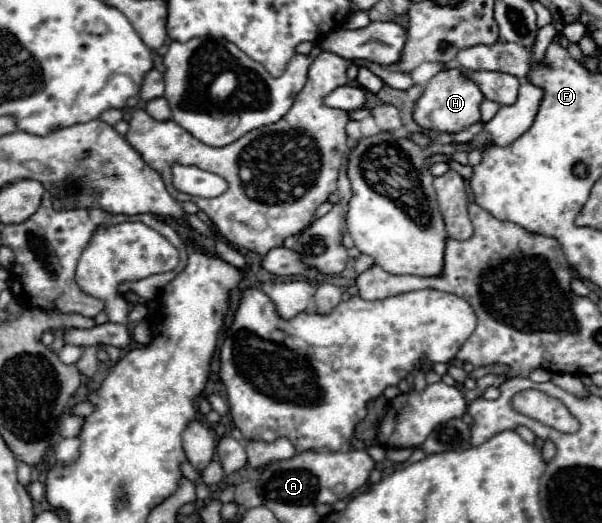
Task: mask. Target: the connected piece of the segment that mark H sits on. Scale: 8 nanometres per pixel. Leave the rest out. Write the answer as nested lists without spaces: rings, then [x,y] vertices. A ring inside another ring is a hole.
[[[443,67],[425,87],[425,93],[415,101],[413,119],[421,129],[435,133],[459,133],[481,119],[479,105],[483,101],[481,89],[469,81],[461,67]]]

